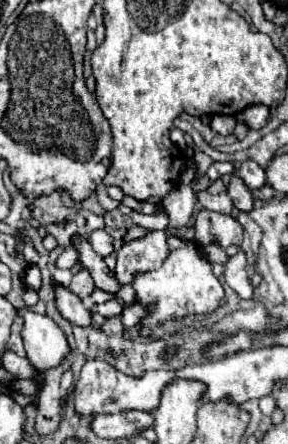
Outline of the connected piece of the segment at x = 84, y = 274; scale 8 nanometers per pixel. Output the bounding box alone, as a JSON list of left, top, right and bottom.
[69,269,95,299]

